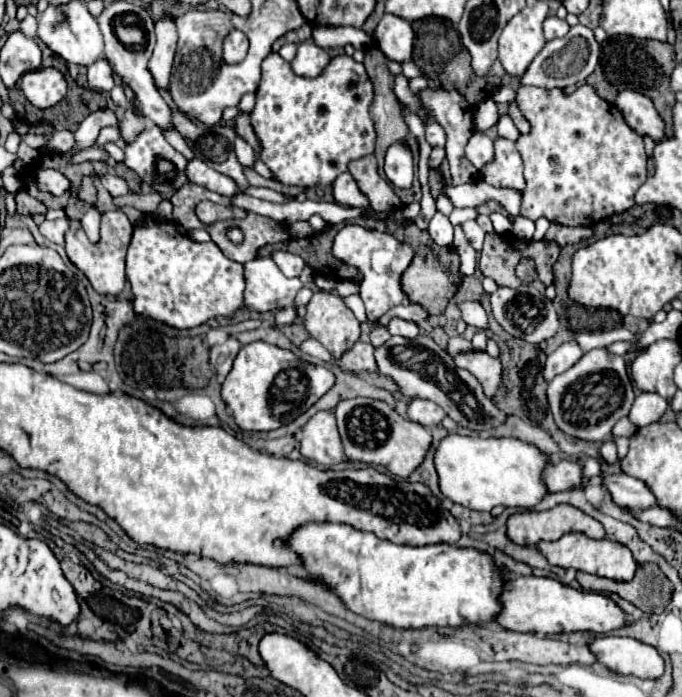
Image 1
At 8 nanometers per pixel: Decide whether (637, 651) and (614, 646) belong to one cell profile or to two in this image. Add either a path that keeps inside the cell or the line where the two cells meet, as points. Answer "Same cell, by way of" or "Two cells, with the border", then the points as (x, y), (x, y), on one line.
Same cell, by way of (626, 648)

